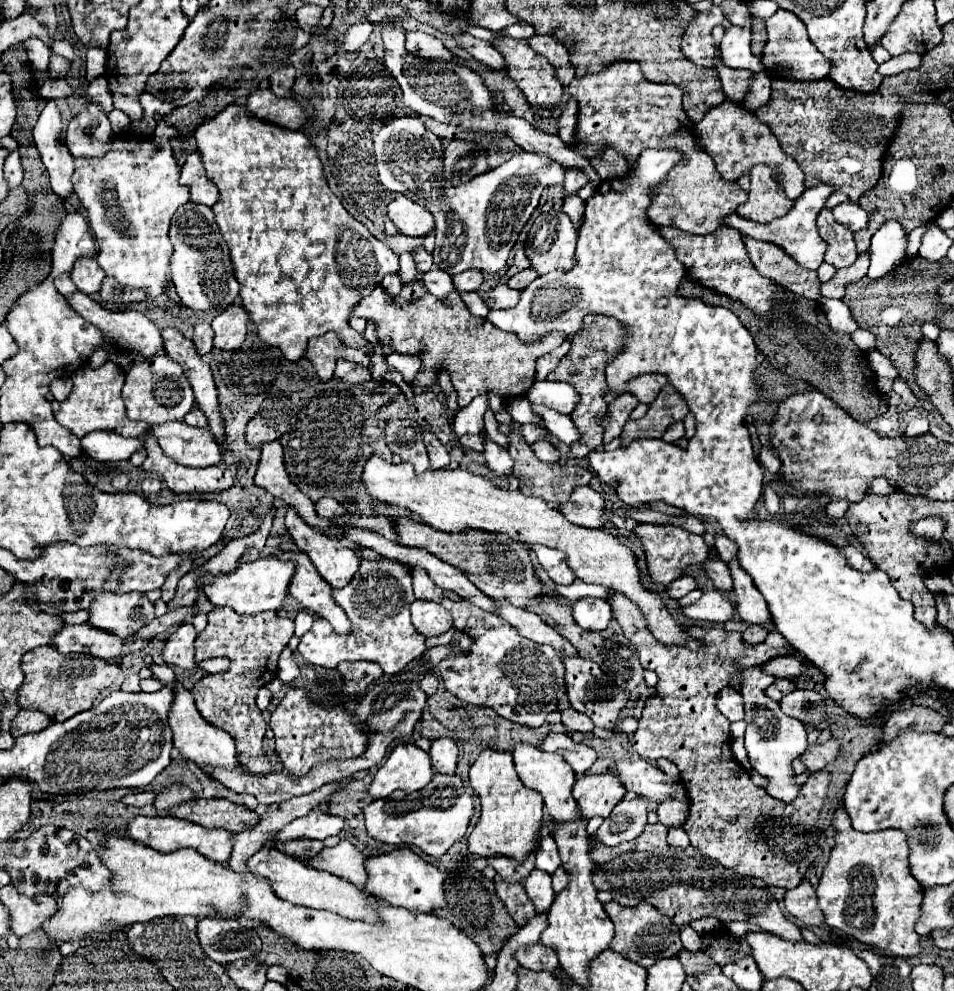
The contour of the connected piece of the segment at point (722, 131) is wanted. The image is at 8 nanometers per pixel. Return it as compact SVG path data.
M725 99L725 103L713 107L697 127L699 127L699 133L703 137L705 151L713 157L717 171L721 173L721 177L725 181L737 181L739 175L747 173L753 165L765 163L769 167L781 169L779 185L785 189L785 195L789 199L797 199L805 191L803 171L799 169L799 165L781 151L781 147L779 147L777 139L773 137L773 133L769 131L769 127L765 123L761 123L743 105L737 105L735 101Z

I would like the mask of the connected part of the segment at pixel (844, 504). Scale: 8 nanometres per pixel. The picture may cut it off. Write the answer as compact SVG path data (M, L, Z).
M831 501L827 505L827 515L833 517L833 519L839 519L839 517L845 515L847 507L849 507L849 501Z

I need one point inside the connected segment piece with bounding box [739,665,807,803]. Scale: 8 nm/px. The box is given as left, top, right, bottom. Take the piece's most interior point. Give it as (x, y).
(773, 739)

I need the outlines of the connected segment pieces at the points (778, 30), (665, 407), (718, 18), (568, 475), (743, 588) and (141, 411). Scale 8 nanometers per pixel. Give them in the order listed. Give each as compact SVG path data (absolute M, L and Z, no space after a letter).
M779 9L773 17L767 19L767 43L763 49L763 65L765 71L773 77L773 79L797 79L797 81L819 81L825 79L829 75L831 63L817 53L815 45L811 45L809 37L807 37L807 29L803 25L803 21L799 21L799 17L795 17L795 13L791 11L783 11Z
M667 385L665 389L661 389L657 399L649 405L649 411L643 419L627 421L627 425L621 433L621 439L623 439L621 445L629 445L629 441L639 439L639 437L661 439L667 425L671 425L675 421L683 421L683 417L687 413L689 413L687 401L683 401L683 397L679 397L679 393L675 393L673 385Z
M711 7L695 17L695 21L685 29L683 39L683 55L689 55L695 65L701 67L715 67L715 43L711 39L711 29L725 21L723 11L719 7Z
M511 421L511 431L509 431L509 447L507 451L513 457L513 477L517 477L519 481L519 489L525 495L533 495L533 497L543 497L547 503L551 505L561 505L567 503L571 499L571 493L581 487L581 485L589 485L593 473L581 465L561 465L561 463L543 463L535 457L535 451L531 449L531 443L525 441L525 437L521 435L521 427L515 425L515 421Z
M737 559L731 561L729 571L731 571L731 577L733 577L733 587L735 587L739 617L743 621L747 621L747 623L765 623L765 625L771 625L771 613L767 609L767 601L763 599L763 595L753 585L749 573L741 569L741 565L737 563Z
M157 355L145 361L135 361L131 371L127 373L127 381L123 387L123 401L129 419L145 421L149 425L159 425L173 419L181 421L193 407L195 395L183 369L167 355Z

